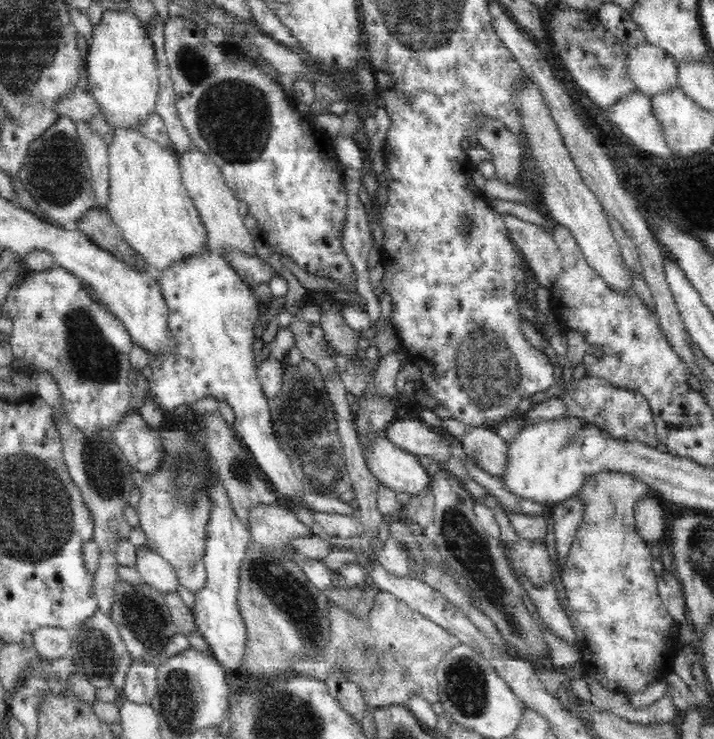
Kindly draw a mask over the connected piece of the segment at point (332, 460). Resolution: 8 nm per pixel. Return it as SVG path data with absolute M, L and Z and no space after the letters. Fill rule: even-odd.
M306 358L297 367L285 367L284 388L278 396L269 401L272 411L272 421L277 432L277 438L282 449L288 454L296 475L302 480L307 493L323 495L334 498L341 496L342 492L353 489L352 478L348 471L344 448L338 433L336 419L331 402L328 400L327 390L319 368Z

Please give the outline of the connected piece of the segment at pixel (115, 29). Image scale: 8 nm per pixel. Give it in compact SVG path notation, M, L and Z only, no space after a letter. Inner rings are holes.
M106 10L100 24L93 27L92 36L86 38L86 41L88 54L83 65L86 88L108 128L112 133L144 133L152 116L156 114L159 80L153 44L133 10Z

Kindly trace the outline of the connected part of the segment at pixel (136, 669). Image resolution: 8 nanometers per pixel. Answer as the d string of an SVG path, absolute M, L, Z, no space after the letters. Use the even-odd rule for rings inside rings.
M132 663L122 687L127 699L134 704L152 706L152 700L157 696L156 673L156 668Z

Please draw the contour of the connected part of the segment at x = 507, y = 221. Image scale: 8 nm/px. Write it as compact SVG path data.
M503 215L506 233L510 234L512 243L521 250L534 270L539 284L543 287L552 286L553 280L561 273L563 267L563 256L557 243L552 239L551 234L545 232L542 226L532 222L521 220L513 215Z

